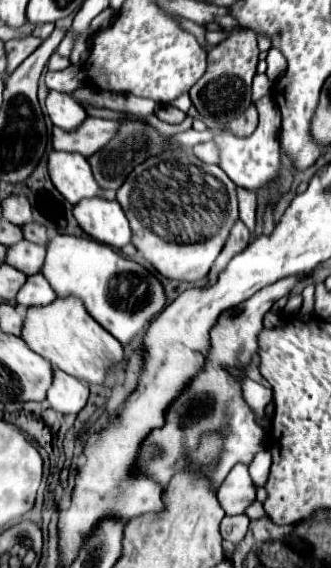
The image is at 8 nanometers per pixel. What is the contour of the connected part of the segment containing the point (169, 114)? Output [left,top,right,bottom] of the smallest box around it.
[157,105,185,123]

